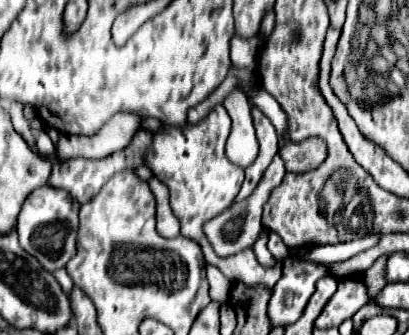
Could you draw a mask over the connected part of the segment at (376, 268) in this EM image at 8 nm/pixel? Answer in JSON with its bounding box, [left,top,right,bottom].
[365,257,387,295]

